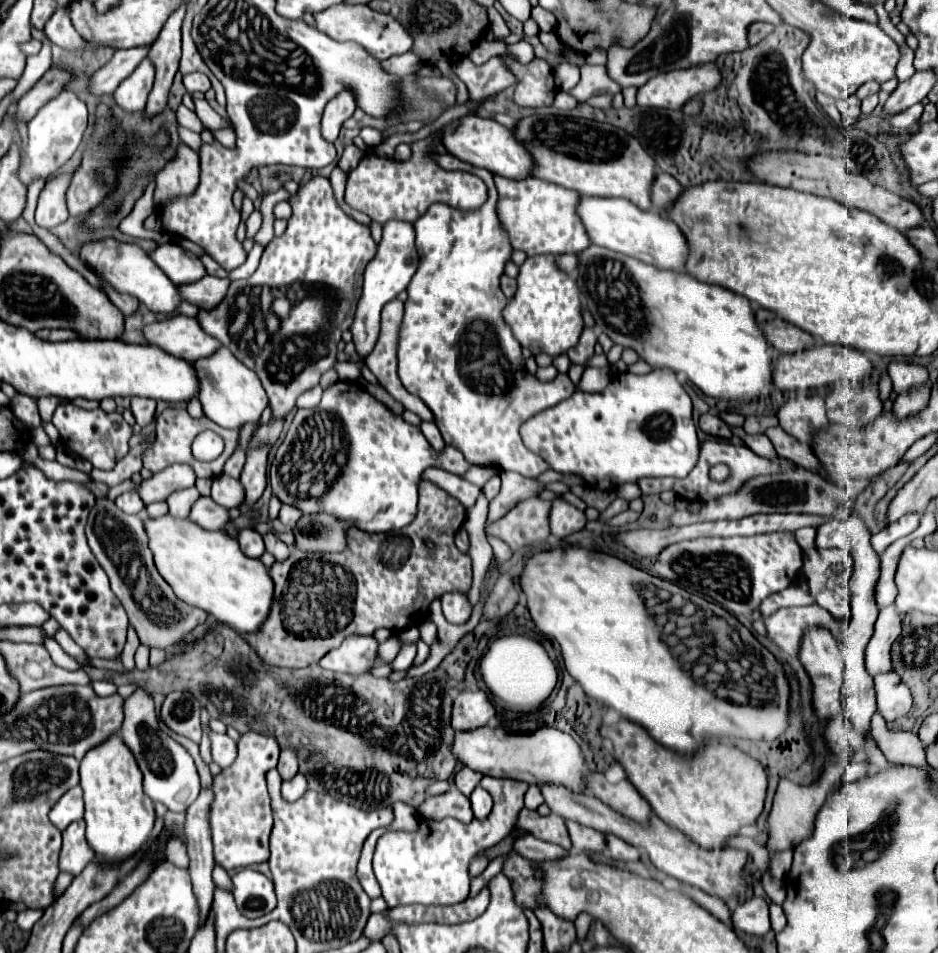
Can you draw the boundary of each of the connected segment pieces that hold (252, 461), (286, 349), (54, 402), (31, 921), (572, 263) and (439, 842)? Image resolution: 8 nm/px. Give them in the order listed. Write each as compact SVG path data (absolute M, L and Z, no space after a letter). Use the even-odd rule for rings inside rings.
M257 446L247 450L247 460L241 472L241 482L245 486L245 502L253 504L265 490L265 470L267 470L269 446Z
M313 178L301 186L297 196L291 196L289 202L293 206L293 216L287 222L287 230L265 246L259 268L247 280L233 280L227 290L227 298L223 298L215 310L199 310L197 314L199 326L203 326L203 330L213 338L219 338L219 342L227 346L239 362L259 376L269 396L271 420L283 420L293 410L297 396L317 386L321 374L333 368L337 342L353 322L363 288L365 266L377 252L377 244L371 238L369 228L349 218L337 206L327 178ZM283 286L289 288L291 300L287 320L281 322L277 334L269 336L263 350L253 342L249 344L249 338L245 344L245 308L251 310L251 302L255 302L253 298L249 300L249 292L253 288Z
M47 396L47 398L39 398L39 412L41 412L41 420L51 422L51 414L55 412L55 408L61 404L61 398L55 396Z
M25 908L23 912L19 912L17 916L17 926L21 930L31 930L35 926L35 922L43 916L43 910L31 910L31 908Z
M575 254L555 256L555 262L557 262L557 266L559 266L563 272L573 272L573 270L577 268L577 256L575 256Z
M483 776L481 786L485 786L485 790L489 794L493 794L493 812L485 818L485 820L473 819L469 824L464 824L459 820L451 820L445 818L441 822L429 822L429 820L421 820L419 828L409 834L409 832L385 832L375 848L375 856L373 856L373 870L375 876L381 884L383 890L383 898L387 900L389 908L393 906L405 906L405 904L425 904L425 906L451 906L451 904L459 904L469 896L469 862L483 850L495 846L497 842L501 842L513 828L517 822L517 816L523 808L523 796L529 788L527 782L519 782L519 780L507 780L507 778L491 778L491 776Z

